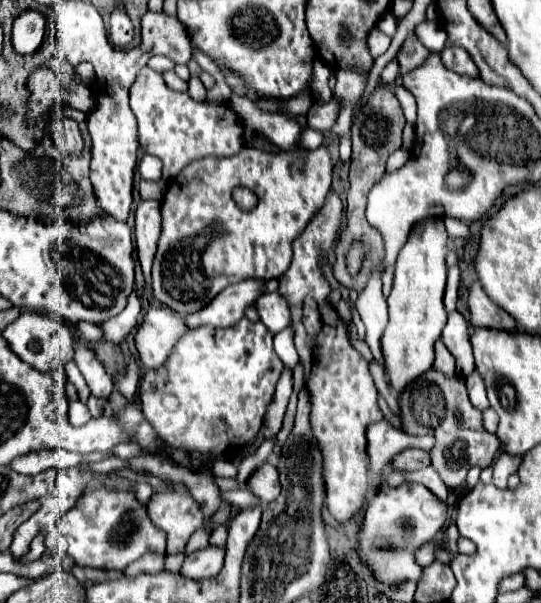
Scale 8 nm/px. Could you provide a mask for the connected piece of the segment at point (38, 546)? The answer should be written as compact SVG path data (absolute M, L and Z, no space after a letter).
M40 532L34 540L32 540L32 548L30 548L30 552L26 554L26 558L22 558L22 562L32 562L32 560L38 560L42 554L44 554L44 550L46 550L46 546L44 546L44 538L46 538L46 534L44 532Z

